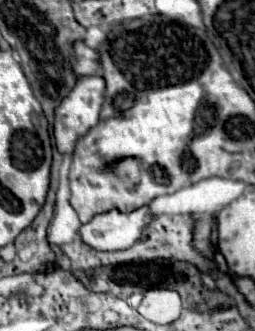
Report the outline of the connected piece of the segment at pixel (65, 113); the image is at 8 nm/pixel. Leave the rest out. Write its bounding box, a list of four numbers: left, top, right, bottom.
[54,76,106,154]

